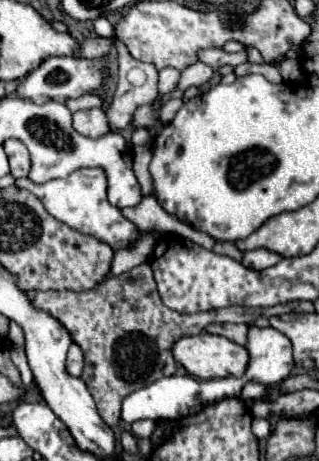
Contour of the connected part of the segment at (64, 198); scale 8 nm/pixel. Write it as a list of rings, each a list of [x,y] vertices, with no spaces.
[[[76,169],[64,179],[52,179],[42,185],[32,183],[30,179],[16,179],[16,185],[34,193],[54,219],[66,223],[80,233],[108,243],[114,251],[136,247],[142,237],[142,231],[134,223],[130,223],[118,207],[110,205],[106,197],[106,173],[102,169]]]

